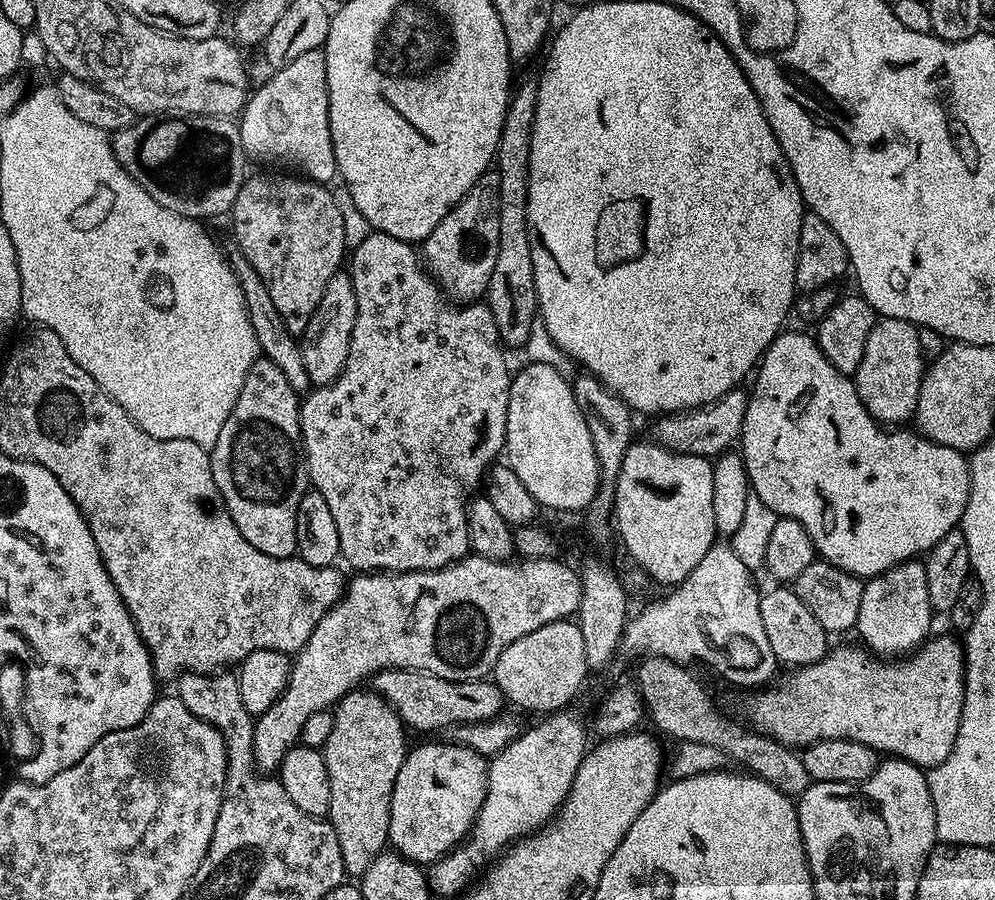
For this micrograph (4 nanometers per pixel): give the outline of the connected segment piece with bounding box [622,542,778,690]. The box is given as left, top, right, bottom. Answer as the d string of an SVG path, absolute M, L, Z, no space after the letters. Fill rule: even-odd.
M731 543L712 544L702 562L669 591L672 593L665 600L646 605L625 623L623 650L635 658L660 656L677 662L701 660L722 679L748 688L744 690L767 685L777 675L778 661L762 626L762 592L756 589L752 576L753 569L747 568L738 558Z

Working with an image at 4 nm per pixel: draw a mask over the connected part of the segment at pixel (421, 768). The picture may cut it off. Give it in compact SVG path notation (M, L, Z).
M443 743L420 744L407 753L389 806L391 847L421 866L447 856L467 837L488 789L489 761L461 744Z

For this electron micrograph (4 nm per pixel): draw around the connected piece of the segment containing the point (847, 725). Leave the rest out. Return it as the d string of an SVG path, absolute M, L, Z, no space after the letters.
M935 636L907 658L877 658L863 646L833 647L816 664L797 667L789 671L789 676L781 675L767 690L745 695L747 723L761 736L771 736L793 750L803 750L819 740L853 740L875 748L877 753L909 760L925 770L936 768L948 757L958 738L964 705L964 649L959 639Z

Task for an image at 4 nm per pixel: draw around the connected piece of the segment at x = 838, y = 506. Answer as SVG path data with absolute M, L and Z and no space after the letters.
M789 330L781 331L777 336L776 341L770 345L764 355L760 357L760 363L755 369L754 377L756 381L753 382L752 388L748 392L748 405L746 406L746 418L742 422L742 430L740 431L740 439L738 441L739 451L744 458L744 465L748 471L748 483L751 491L755 493L758 498L762 500L770 508L776 512L777 517L786 520L796 520L806 530L806 534L810 534L812 545L816 548L816 554L819 559L825 560L828 564L838 566L842 570L846 570L850 574L859 576L861 578L871 578L873 576L880 576L886 570L890 570L895 564L902 564L909 560L915 560L923 557L925 554L931 552L932 548L938 543L942 542L942 538L946 538L946 534L957 531L962 514L966 510L966 502L968 501L968 492L972 489L972 473L970 471L969 461L966 459L965 453L954 450L950 446L942 446L933 440L927 440L924 436L920 435L919 431L911 430L912 432L904 432L908 430L889 430L887 427L877 424L876 420L864 409L863 402L858 398L856 393L856 386L852 376L844 376L842 373L825 358L822 350L817 346L815 339L811 335L808 336L804 332L788 332Z

